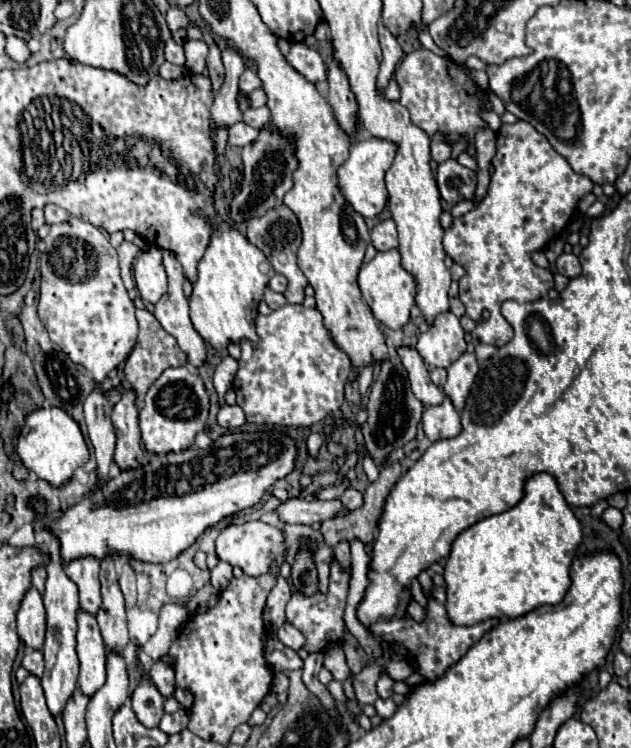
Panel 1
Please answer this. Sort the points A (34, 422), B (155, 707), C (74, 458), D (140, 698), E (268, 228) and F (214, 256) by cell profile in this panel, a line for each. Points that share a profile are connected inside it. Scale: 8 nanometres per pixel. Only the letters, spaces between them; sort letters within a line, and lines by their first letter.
A C
B D
E
F

